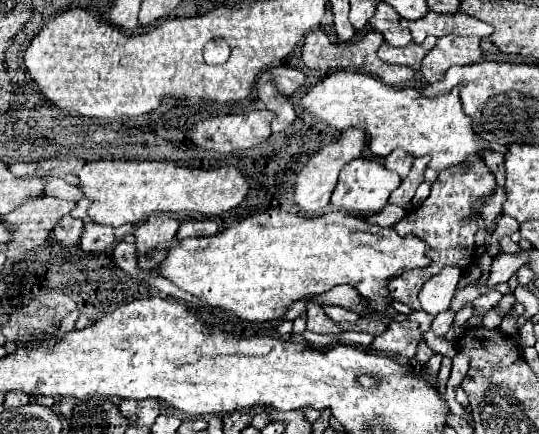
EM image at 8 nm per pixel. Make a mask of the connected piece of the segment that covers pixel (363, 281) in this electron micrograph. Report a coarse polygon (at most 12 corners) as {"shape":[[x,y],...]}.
{"shape":[[269,209],[171,243],[155,271],[271,321],[343,283],[373,309],[427,243]]}

